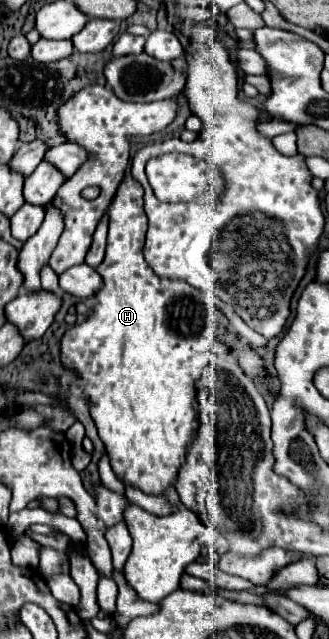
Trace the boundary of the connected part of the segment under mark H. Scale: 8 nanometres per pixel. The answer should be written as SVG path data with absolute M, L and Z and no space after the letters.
M127 174L109 206L107 252L97 266L97 274L103 278L103 284L95 294L97 302L81 324L75 324L65 332L61 340L61 360L65 366L79 372L85 382L89 410L117 478L125 486L139 488L149 496L165 496L167 488L175 486L181 464L185 464L185 448L189 448L191 438L197 434L197 400L193 396L193 384L197 382L197 376L209 368L213 356L229 354L227 344L207 336L207 326L219 326L225 332L233 330L229 318L217 310L211 300L207 308L203 290L197 290L183 280L161 278L149 268L143 258L145 230L147 216L143 210L143 188Z

